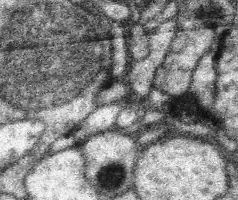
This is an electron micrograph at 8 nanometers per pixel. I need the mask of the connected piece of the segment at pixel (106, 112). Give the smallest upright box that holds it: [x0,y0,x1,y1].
[69,101,123,144]

